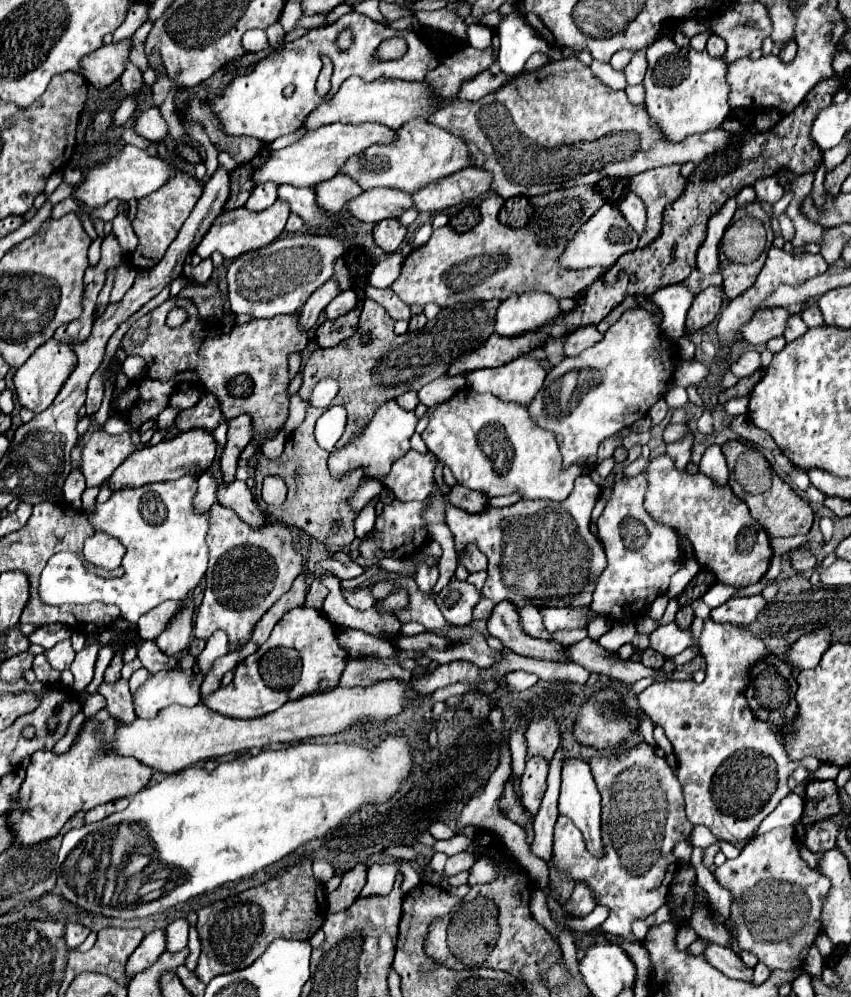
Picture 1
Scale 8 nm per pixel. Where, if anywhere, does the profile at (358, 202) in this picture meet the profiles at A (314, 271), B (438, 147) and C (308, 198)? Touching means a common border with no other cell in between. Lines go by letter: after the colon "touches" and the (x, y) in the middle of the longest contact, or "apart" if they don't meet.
A: apart
B: touches (389, 188)
C: apart

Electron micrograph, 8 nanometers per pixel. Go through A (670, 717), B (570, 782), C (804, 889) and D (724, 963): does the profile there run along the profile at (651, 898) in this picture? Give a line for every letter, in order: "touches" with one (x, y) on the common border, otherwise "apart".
A: touches (683, 799)
B: touches (600, 819)
C: apart
D: apart

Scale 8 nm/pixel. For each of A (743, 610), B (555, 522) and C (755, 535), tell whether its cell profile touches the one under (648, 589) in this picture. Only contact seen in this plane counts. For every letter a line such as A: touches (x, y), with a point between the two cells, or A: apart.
A: apart
B: touches (604, 568)
C: touches (649, 513)

